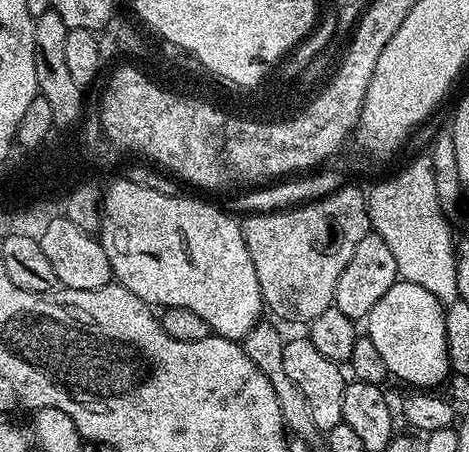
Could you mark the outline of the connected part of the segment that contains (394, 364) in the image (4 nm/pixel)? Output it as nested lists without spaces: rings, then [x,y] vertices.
[[[398,280],[391,288],[387,288],[383,300],[379,300],[375,308],[371,308],[367,325],[369,325],[367,336],[383,356],[383,364],[387,364],[394,379],[397,377],[399,381],[407,382],[411,388],[437,388],[441,381],[442,385],[450,377],[445,306],[435,296],[431,296],[427,288],[419,288],[419,284]]]

